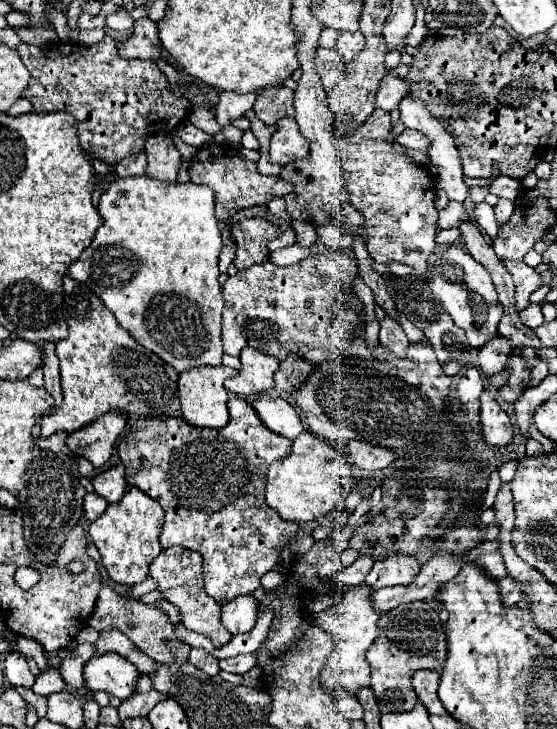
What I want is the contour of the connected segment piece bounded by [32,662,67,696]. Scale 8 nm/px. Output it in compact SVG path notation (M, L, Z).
M47 662L45 671L36 677L32 691L39 695L48 696L50 693L64 690L67 685L62 677L54 676L54 670Z

